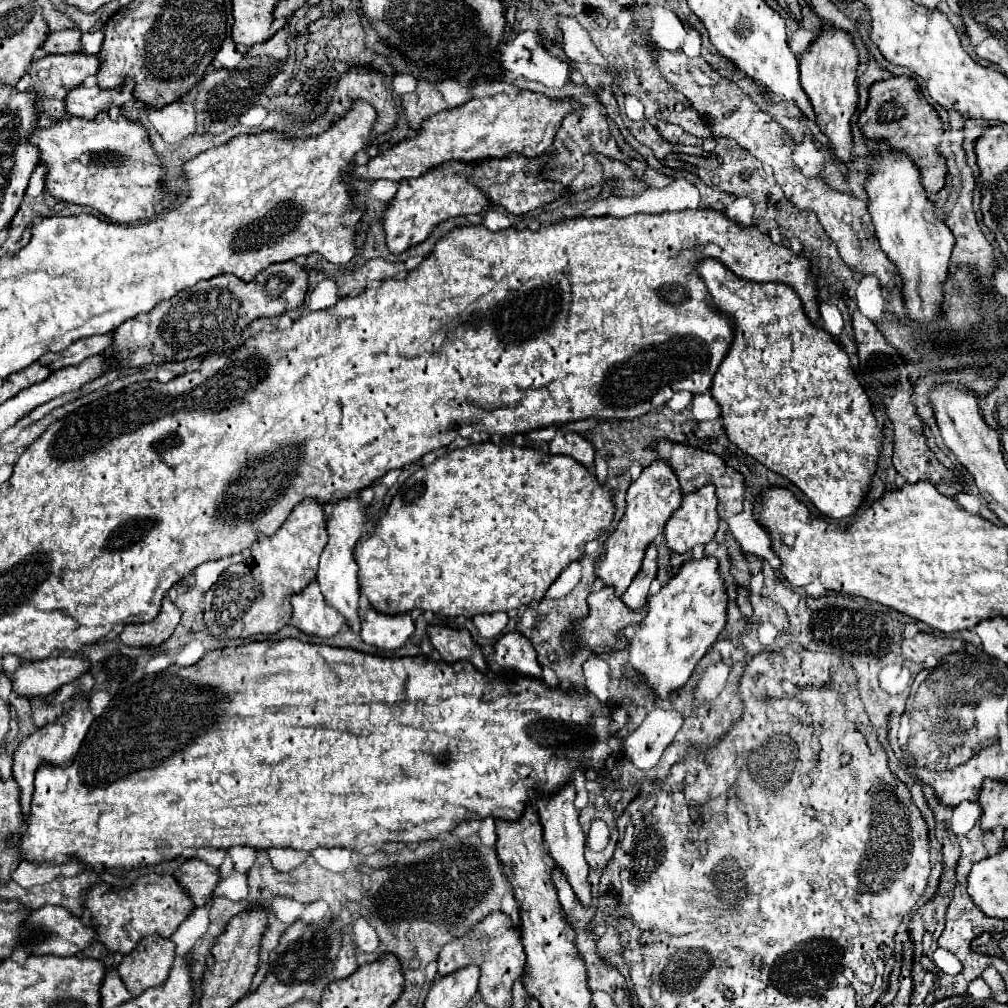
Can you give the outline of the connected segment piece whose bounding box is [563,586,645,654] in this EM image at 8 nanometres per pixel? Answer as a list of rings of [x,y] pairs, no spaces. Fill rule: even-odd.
[[[603,586],[595,594],[589,594],[589,606],[593,606],[589,610],[589,614],[585,618],[573,620],[571,630],[563,638],[563,648],[567,654],[577,652],[579,648],[585,648],[593,654],[607,654],[607,652],[625,650],[629,642],[627,642],[627,638],[621,636],[621,630],[629,624],[639,624],[641,618],[645,616],[645,608],[641,608],[639,612],[629,612],[629,608],[621,602],[621,598],[615,596],[613,588],[607,588],[607,586]]]

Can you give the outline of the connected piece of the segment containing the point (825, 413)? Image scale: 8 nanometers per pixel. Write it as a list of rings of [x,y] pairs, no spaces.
[[[715,258],[701,260],[697,272],[707,284],[715,306],[735,322],[731,348],[711,386],[711,396],[721,408],[729,440],[769,470],[789,478],[825,516],[835,520],[851,516],[869,490],[883,434],[871,412],[871,400],[855,378],[845,348],[805,316],[799,296],[787,284],[743,280]]]

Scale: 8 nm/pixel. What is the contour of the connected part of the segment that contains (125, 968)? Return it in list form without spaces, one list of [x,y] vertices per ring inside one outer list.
[[[147,936],[139,946],[123,956],[117,972],[131,992],[131,996],[141,996],[149,988],[157,988],[167,980],[175,958],[175,944],[169,938]]]

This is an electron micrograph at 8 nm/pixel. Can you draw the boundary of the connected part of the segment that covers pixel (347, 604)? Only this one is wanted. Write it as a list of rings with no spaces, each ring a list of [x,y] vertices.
[[[351,496],[349,500],[341,500],[341,504],[335,504],[331,520],[327,524],[327,546],[321,554],[319,570],[317,570],[317,582],[321,586],[321,592],[325,596],[325,602],[333,606],[349,624],[353,632],[361,632],[361,622],[359,622],[359,582],[357,582],[357,562],[353,558],[353,548],[361,536],[361,526],[367,522],[365,516],[365,506]]]

